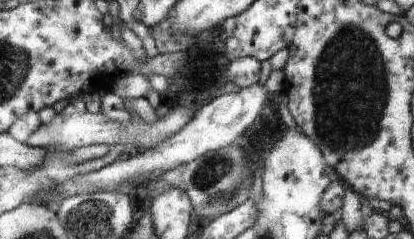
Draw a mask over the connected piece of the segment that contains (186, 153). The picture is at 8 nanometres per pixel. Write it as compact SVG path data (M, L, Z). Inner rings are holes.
M261 82L249 87L244 87L239 92L223 94L218 96L203 108L197 110L192 122L189 122L180 132L171 136L166 142L159 144L156 148L137 152L136 156L125 156L118 158L111 165L106 165L97 171L77 176L69 181L62 181L59 185L52 187L45 195L55 195L61 200L76 193L97 193L110 191L124 179L135 178L141 174L152 174L154 171L177 169L184 163L199 159L207 152L217 151L221 148L238 142L245 130L257 123L259 114L271 104L274 94L267 91Z

